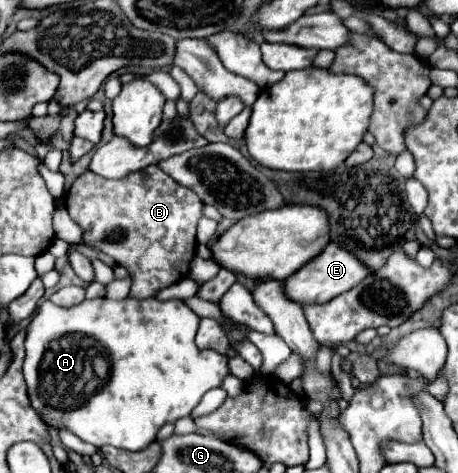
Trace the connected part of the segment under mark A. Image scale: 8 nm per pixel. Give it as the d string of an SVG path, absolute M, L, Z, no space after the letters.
M86 299L76 307L60 307L54 305L52 301L44 301L36 315L32 317L30 325L26 327L26 359L24 359L24 381L28 385L28 397L30 403L34 407L34 411L42 417L42 421L46 421L46 425L56 427L56 429L66 429L70 433L74 433L76 437L80 437L86 443L96 445L98 449L104 445L112 445L118 449L126 449L126 451L140 451L144 447L148 447L154 439L156 433L160 431L162 425L166 423L174 423L180 417L188 417L192 413L192 409L200 403L202 395L214 387L220 387L222 379L228 375L228 357L214 353L214 351L200 351L194 343L196 331L198 331L198 321L200 317L188 309L180 299L170 299L170 301L158 301L158 299L122 299L122 301L112 301L112 299Z

